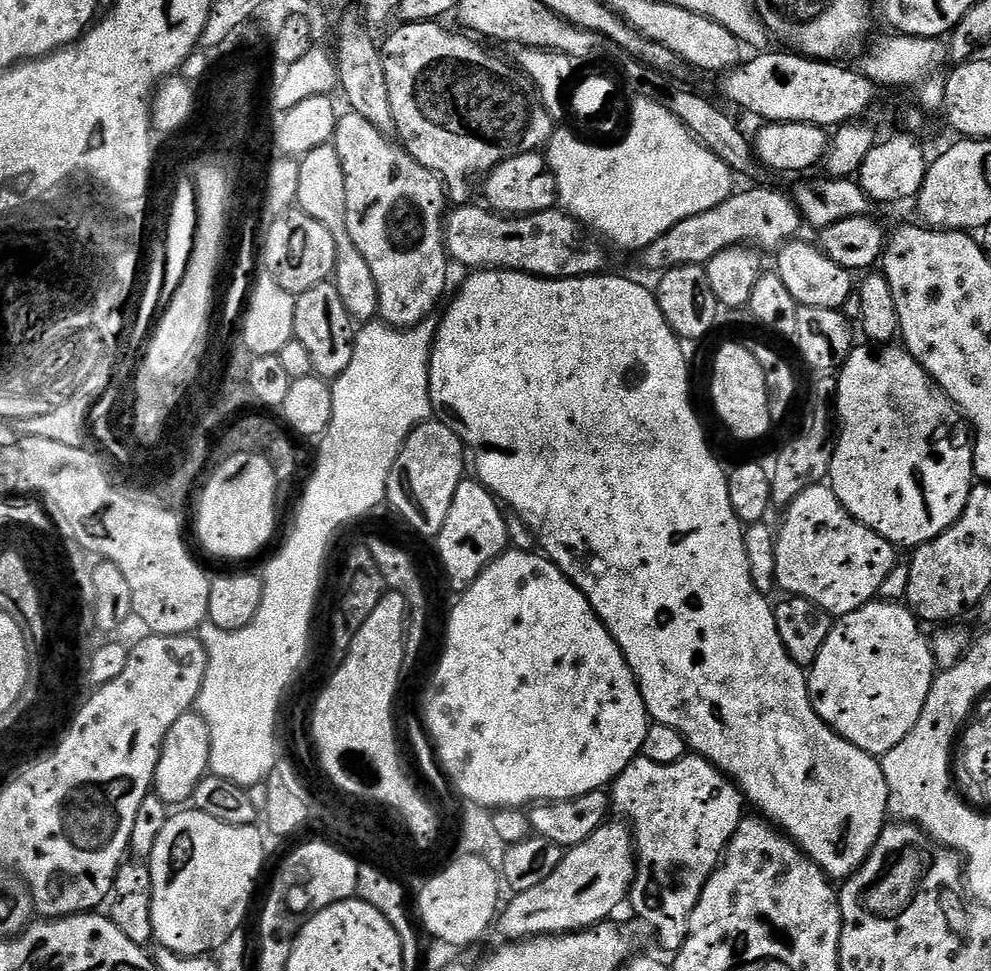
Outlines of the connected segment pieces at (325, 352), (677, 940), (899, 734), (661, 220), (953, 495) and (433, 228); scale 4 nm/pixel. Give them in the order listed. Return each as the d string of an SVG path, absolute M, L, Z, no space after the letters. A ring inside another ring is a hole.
M325 282L305 288L296 296L294 310L295 339L310 353L312 371L315 375L331 382L350 366L350 354L354 354L354 319L347 312L335 283Z
M685 754L681 760L673 764L659 764L658 762L650 762L643 758L637 758L630 762L630 766L626 766L626 770L622 770L622 774L610 785L610 808L613 813L616 812L621 821L627 823L634 841L634 851L636 853L636 877L632 880L632 891L630 893L630 905L656 931L656 940L665 948L669 954L675 954L686 942L688 937L688 915L694 910L694 906L698 906L698 898L702 894L702 890L706 886L706 882L714 874L714 870L719 868L724 859L724 850L728 843L732 841L732 836L738 830L742 817L745 815L746 801L739 788L720 771L715 768L709 760L703 760L702 757L695 754Z
M873 602L863 604L858 610L839 617L826 638L826 646L818 654L808 678L808 697L812 708L844 740L858 746L871 756L882 758L918 722L922 706L936 680L938 669L932 653L929 637L924 637L921 621L916 619L911 608L900 602Z
M659 100L636 104L636 128L632 128L632 140L628 140L624 148L616 148L613 152L584 148L584 144L572 140L572 136L568 136L568 132L560 126L548 139L546 159L556 179L559 207L597 237L605 236L614 247L625 248L628 252L639 253L648 248L662 238L670 226L686 218L694 218L694 214L714 210L714 206L727 200L734 192L734 173L726 162L700 143L678 117L663 108Z
M896 346L864 347L868 348L853 347L852 353L848 355L846 362L841 366L836 380L834 397L836 397L836 412L840 415L840 437L837 440L835 437L834 440L828 480L838 502L858 522L862 522L867 528L874 530L882 538L886 538L893 546L915 550L921 544L930 542L934 538L938 538L938 534L945 532L962 514L968 496L972 493L974 473L972 471L973 441L970 439L970 429L964 417L960 415L960 410L956 407L955 402L933 382L930 374L926 374L926 370L908 353L907 348L903 346L897 346L897 348L892 348Z
M348 110L336 121L334 145L346 180L346 227L354 245L370 266L377 286L378 316L391 328L413 328L433 315L448 284L450 257L444 248L446 184L435 172L419 164L399 143L391 144L362 114Z

